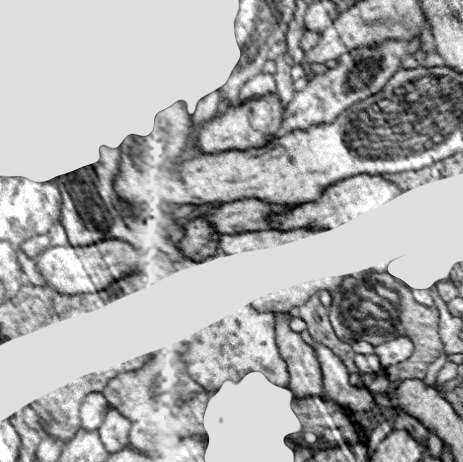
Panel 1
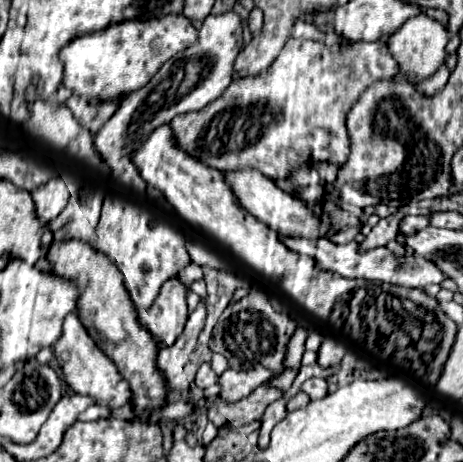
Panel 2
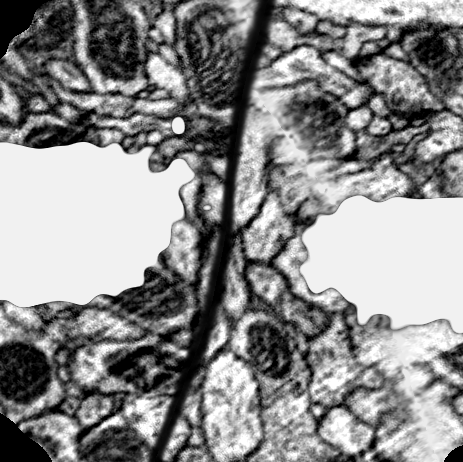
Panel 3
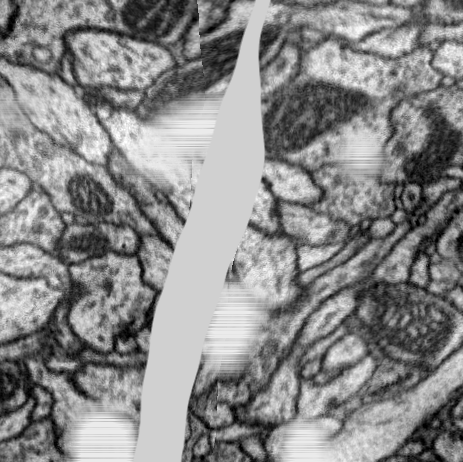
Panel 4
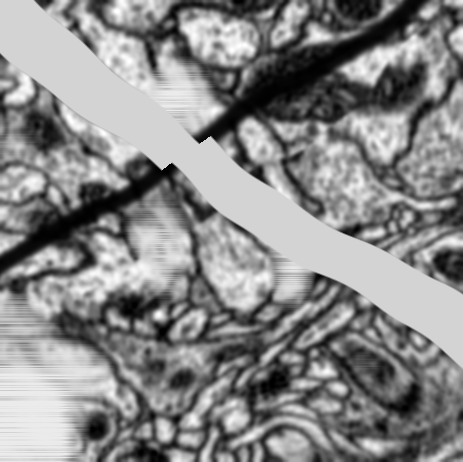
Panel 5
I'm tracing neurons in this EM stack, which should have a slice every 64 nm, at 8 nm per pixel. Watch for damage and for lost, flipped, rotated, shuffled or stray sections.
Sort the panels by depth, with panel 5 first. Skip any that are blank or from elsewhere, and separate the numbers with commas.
5, 4, 3, 2, 1

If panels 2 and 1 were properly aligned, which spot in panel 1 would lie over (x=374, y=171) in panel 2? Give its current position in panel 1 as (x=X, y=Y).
(x=246, y=30)

